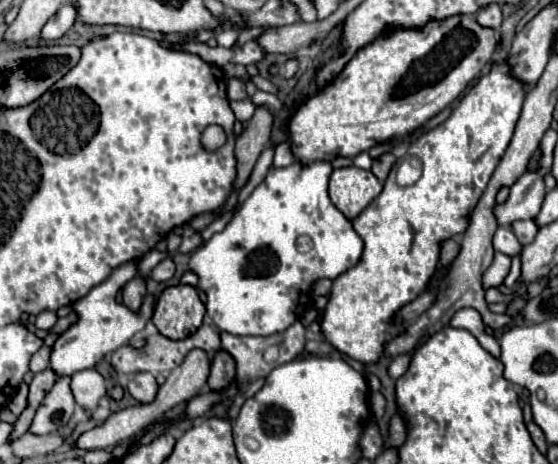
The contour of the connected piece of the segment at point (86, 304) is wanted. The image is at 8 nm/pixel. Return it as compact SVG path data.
M130 260L126 264L120 264L104 284L92 288L82 300L76 300L72 308L78 312L78 322L70 326L54 344L52 356L50 356L50 368L60 376L72 376L78 370L94 368L108 352L118 350L124 346L136 332L144 330L148 320L154 314L154 296L146 296L146 308L140 308L138 312L132 312L124 304L116 302L116 292L128 282L128 278L134 278L138 274L138 262Z

